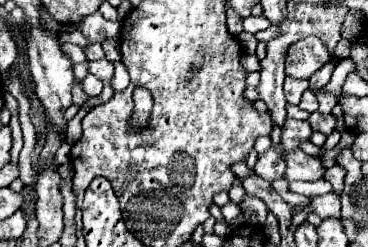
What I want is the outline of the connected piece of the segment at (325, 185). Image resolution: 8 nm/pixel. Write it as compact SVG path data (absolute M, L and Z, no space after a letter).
M315 180L315 182L289 182L289 190L303 196L321 196L331 190L331 184L327 180Z

